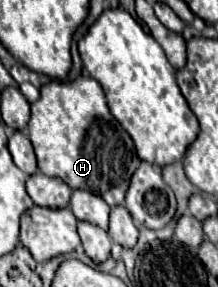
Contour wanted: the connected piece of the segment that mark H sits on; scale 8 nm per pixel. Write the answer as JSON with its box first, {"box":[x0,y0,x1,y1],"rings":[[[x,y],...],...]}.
{"box":[28,75,140,207],"rings":[[[80,75],[68,83],[54,79],[40,87],[40,97],[38,101],[30,103],[30,107],[32,113],[28,121],[28,135],[38,159],[38,169],[48,177],[60,177],[72,189],[86,189],[94,195],[100,195],[110,207],[122,205],[130,177],[140,165],[140,157],[136,153],[132,137],[112,117],[100,83],[88,75]]]}

